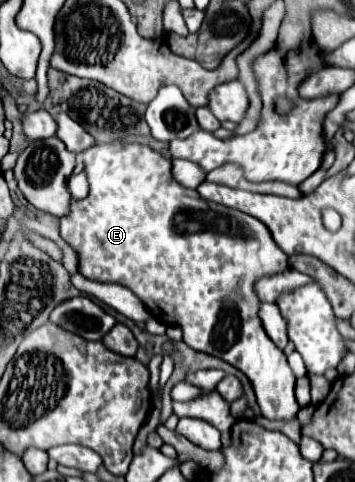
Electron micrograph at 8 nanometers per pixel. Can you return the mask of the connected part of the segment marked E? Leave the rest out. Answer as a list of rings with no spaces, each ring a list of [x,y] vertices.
[[[98,142],[98,144],[94,144],[88,150],[82,152],[82,160],[84,160],[84,172],[86,172],[88,182],[90,182],[90,194],[84,200],[72,201],[70,212],[64,218],[60,218],[60,236],[78,252],[80,274],[86,276],[88,280],[116,282],[116,284],[122,284],[122,286],[130,288],[146,304],[148,312],[158,322],[180,326],[182,328],[182,340],[190,348],[194,348],[198,352],[206,352],[206,354],[218,356],[224,362],[228,362],[234,368],[238,368],[240,372],[244,372],[248,376],[248,380],[252,382],[252,388],[256,392],[256,400],[258,400],[258,406],[260,406],[260,412],[262,412],[264,418],[268,418],[268,420],[294,420],[298,410],[300,410],[300,406],[296,402],[296,396],[294,396],[294,382],[296,382],[296,378],[294,378],[294,374],[292,374],[292,370],[290,370],[290,366],[286,362],[284,352],[280,348],[276,348],[276,344],[264,334],[262,322],[258,318],[258,304],[260,304],[260,300],[258,300],[258,296],[254,292],[254,282],[260,276],[264,276],[264,274],[278,274],[278,272],[288,268],[288,262],[286,262],[288,256],[276,246],[270,230],[260,220],[256,220],[250,214],[244,214],[240,210],[232,210],[228,206],[206,202],[204,198],[200,198],[200,194],[196,190],[188,190],[188,188],[180,186],[172,178],[172,162],[162,158],[150,146],[128,144],[128,142]]]

